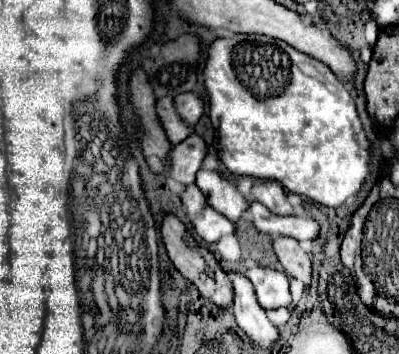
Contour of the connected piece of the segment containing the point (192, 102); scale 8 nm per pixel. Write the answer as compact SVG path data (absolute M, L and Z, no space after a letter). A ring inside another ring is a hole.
M185 92L181 96L175 96L175 106L177 106L177 112L185 118L185 122L189 122L191 126L197 124L197 120L203 116L205 112L205 104L203 104L203 98L195 92Z

